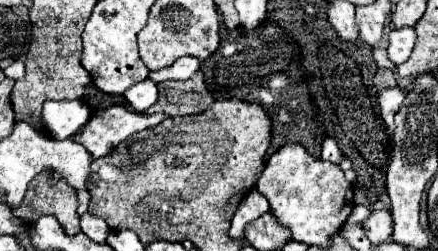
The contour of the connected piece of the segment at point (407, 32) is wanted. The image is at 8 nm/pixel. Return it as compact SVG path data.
M411 26L391 30L389 46L387 46L387 54L389 54L391 62L395 62L395 64L405 62L411 56L413 46L415 46L415 30Z

